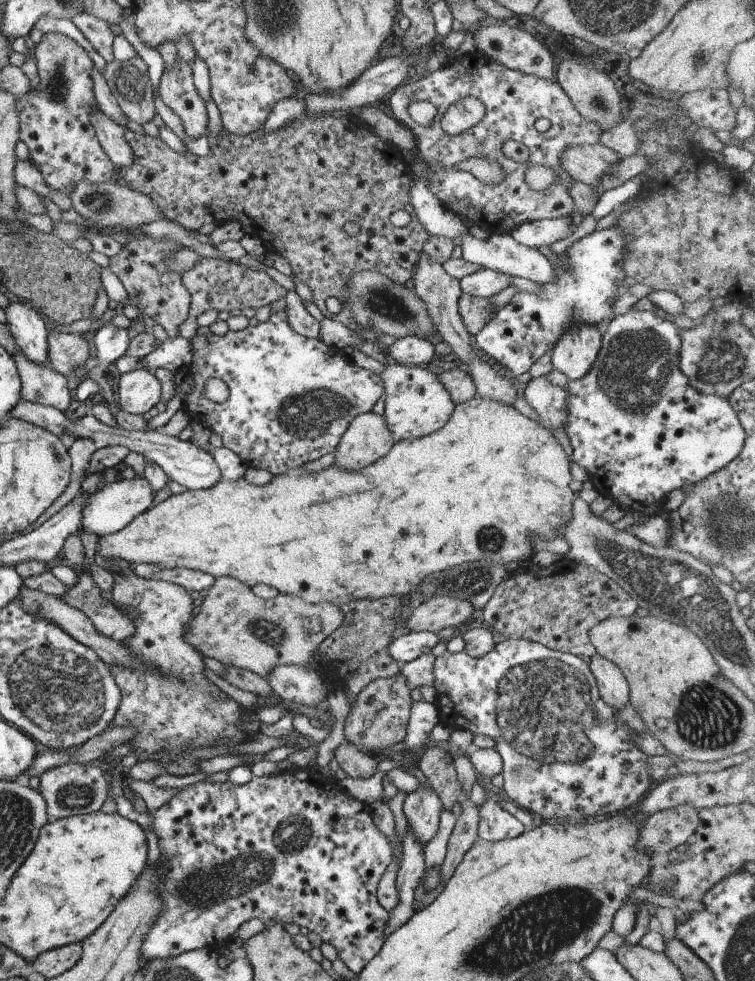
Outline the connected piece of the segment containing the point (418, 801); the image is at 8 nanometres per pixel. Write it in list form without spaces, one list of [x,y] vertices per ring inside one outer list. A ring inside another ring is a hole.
[[[417,786],[415,792],[407,794],[403,801],[403,814],[408,828],[417,842],[425,845],[437,832],[439,814],[442,811],[439,798],[431,786]]]

